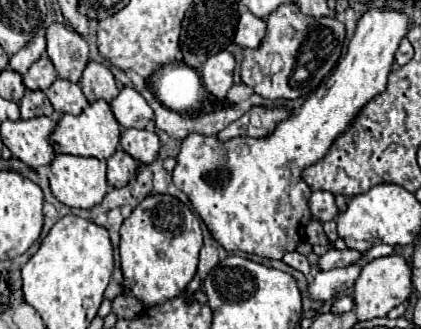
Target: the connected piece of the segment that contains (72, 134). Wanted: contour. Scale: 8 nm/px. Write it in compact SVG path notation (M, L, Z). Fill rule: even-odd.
M100 99L86 107L80 115L62 115L58 121L56 131L52 133L52 145L56 153L68 153L68 155L80 155L80 157L96 157L100 161L114 155L120 143L120 125L108 105L108 101Z

